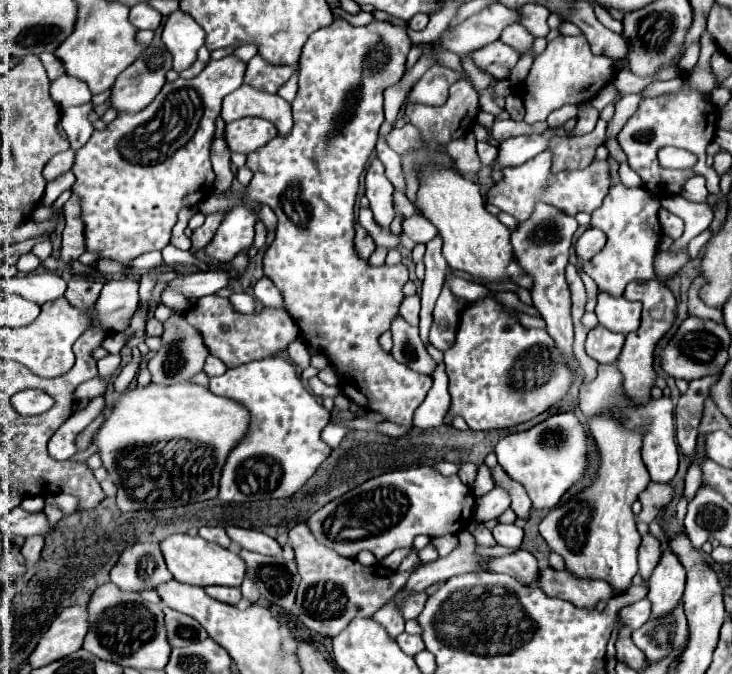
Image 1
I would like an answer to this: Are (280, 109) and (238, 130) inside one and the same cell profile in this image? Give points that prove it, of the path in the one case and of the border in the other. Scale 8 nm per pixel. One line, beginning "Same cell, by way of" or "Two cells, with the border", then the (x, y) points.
Two cells, with the border (225, 123), (245, 117), (260, 117), (272, 122), (276, 127), (277, 137)

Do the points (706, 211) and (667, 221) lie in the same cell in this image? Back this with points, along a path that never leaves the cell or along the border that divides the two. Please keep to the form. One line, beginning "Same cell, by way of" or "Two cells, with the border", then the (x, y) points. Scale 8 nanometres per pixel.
Two cells, with the border (661, 208), (668, 209), (672, 214), (679, 216), (684, 221), (684, 233), (682, 234), (682, 236), (680, 236), (679, 240), (675, 241)

